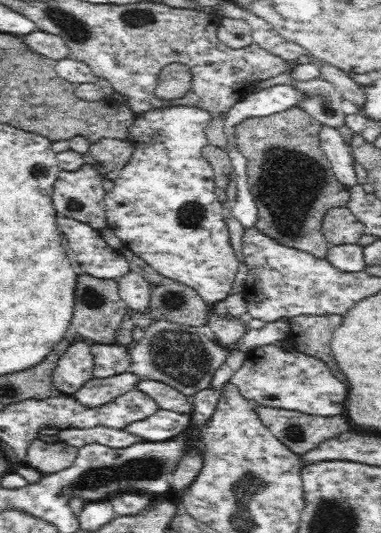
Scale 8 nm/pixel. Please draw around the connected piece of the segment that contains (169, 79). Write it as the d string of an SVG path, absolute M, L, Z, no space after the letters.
M173 63L160 70L154 93L163 100L180 99L189 92L191 85L192 74L189 68Z

